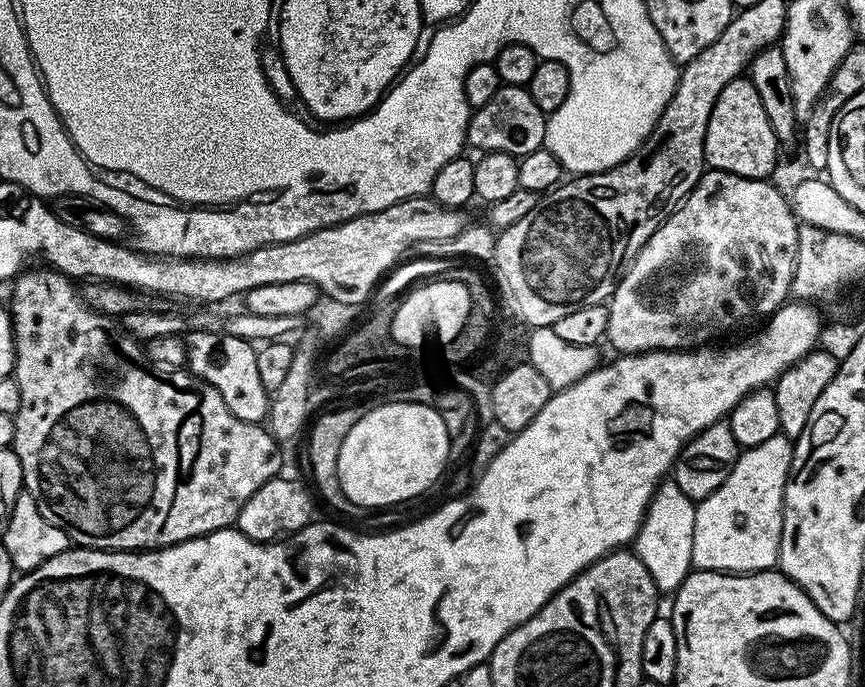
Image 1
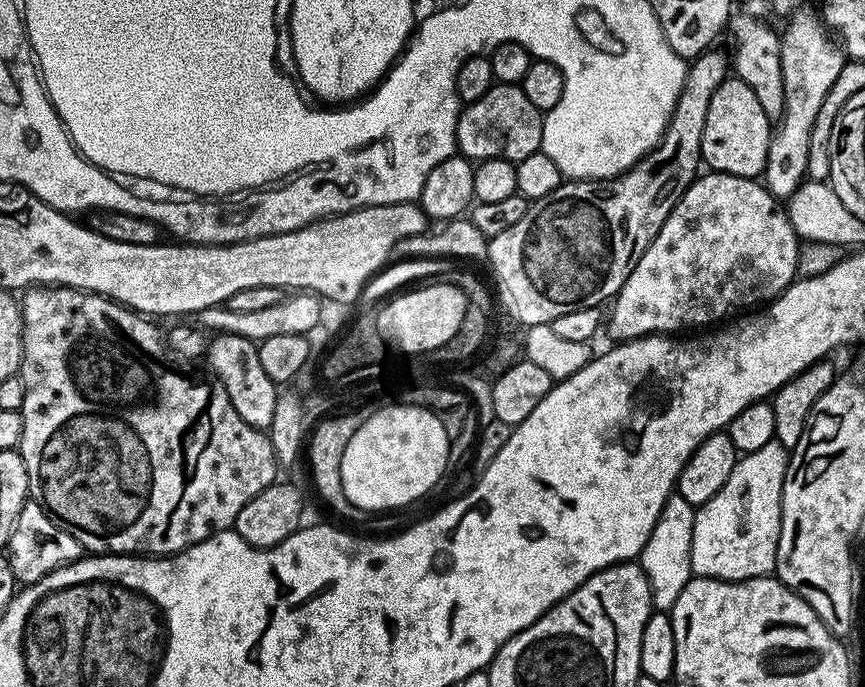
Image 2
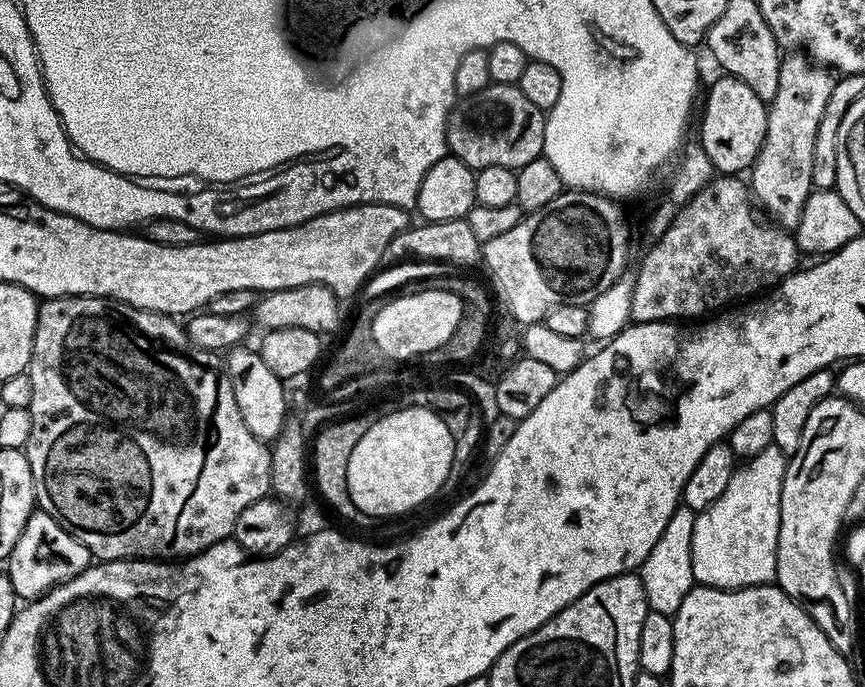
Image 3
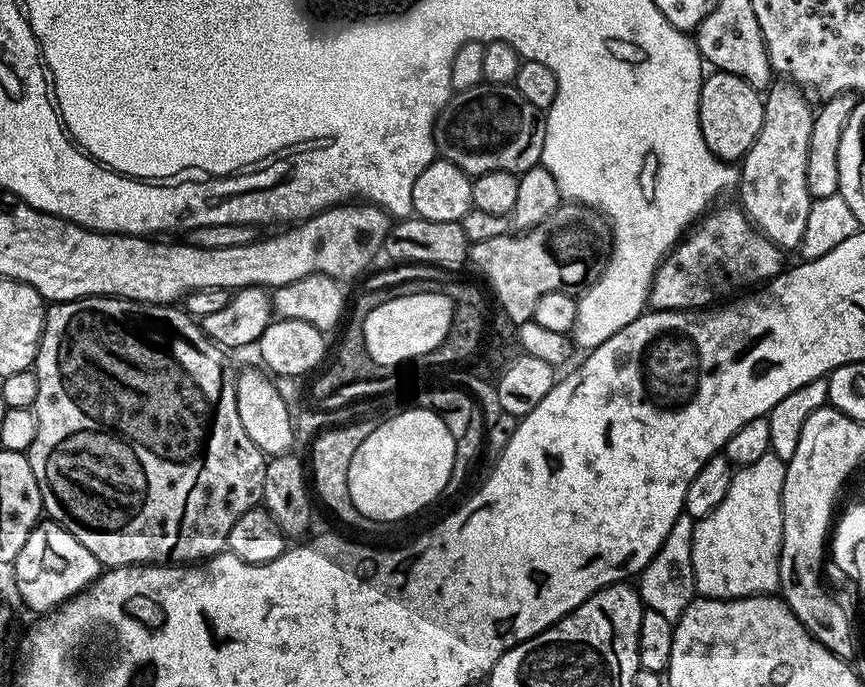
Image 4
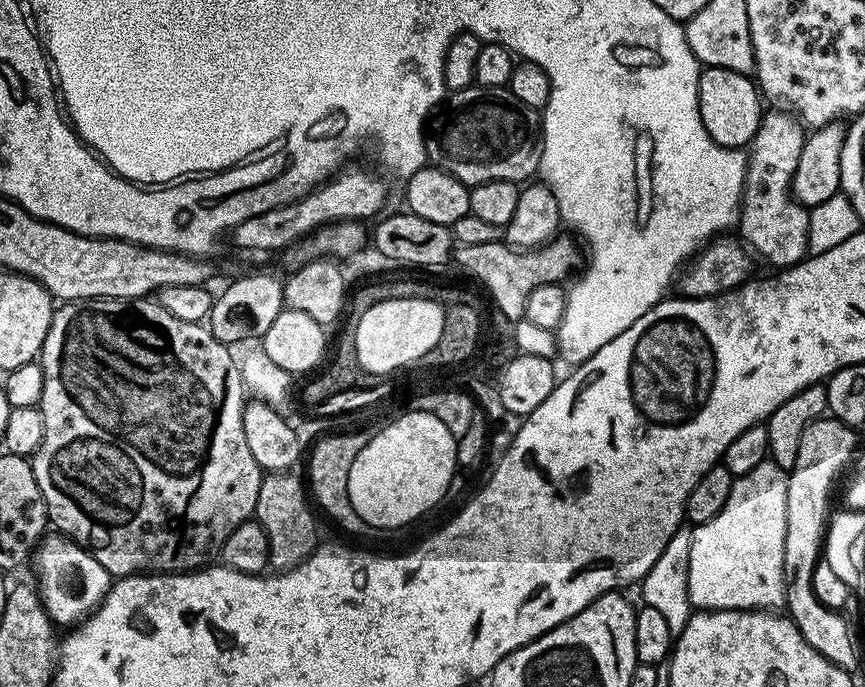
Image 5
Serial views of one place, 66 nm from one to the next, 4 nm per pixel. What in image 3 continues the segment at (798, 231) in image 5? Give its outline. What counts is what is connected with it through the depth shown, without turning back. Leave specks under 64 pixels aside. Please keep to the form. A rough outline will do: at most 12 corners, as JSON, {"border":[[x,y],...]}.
{"border":[[780,61],[750,169],[763,215],[799,226],[833,73]]}

